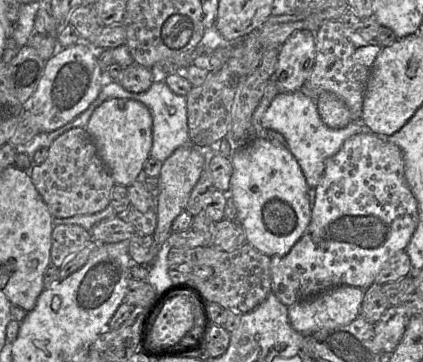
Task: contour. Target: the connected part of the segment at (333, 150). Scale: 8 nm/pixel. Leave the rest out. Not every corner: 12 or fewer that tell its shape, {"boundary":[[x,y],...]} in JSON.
{"boundary":[[278,93],[260,123],[284,136],[307,185],[351,136],[361,121],[329,128],[315,98]]}

